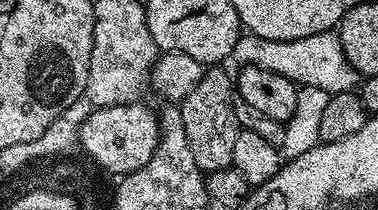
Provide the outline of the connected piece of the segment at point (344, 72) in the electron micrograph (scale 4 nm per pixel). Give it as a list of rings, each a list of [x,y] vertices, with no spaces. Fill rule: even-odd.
[[[328,29],[315,35],[307,35],[303,39],[295,39],[294,41],[272,41],[262,37],[242,35],[235,43],[232,60],[234,62],[238,61],[238,66],[241,67],[254,65],[255,67],[263,67],[267,71],[275,71],[287,79],[300,83],[302,86],[310,85],[311,87],[322,88],[323,91],[330,95],[348,93],[356,90],[359,85],[359,74],[353,68],[353,64],[346,59],[345,52],[341,46],[341,38],[333,29]]]

